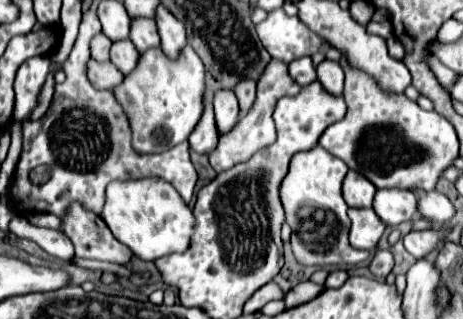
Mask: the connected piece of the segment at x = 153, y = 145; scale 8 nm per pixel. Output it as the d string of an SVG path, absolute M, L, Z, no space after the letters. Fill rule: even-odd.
M185 46L175 60L167 58L159 48L147 50L147 54L139 56L139 66L111 92L131 122L133 150L141 154L165 152L185 142L201 118L205 92L203 62L191 46Z

